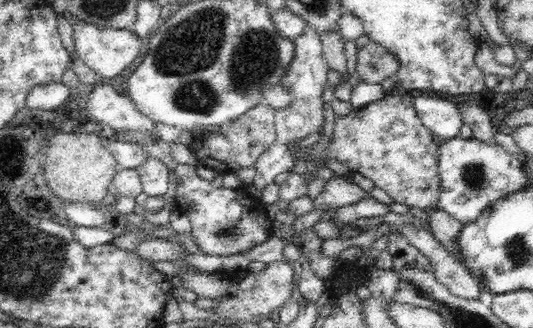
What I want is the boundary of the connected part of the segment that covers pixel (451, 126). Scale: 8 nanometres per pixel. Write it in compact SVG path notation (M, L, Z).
M417 96L413 99L415 112L427 129L441 139L453 139L463 127L463 118L457 104L430 96Z

